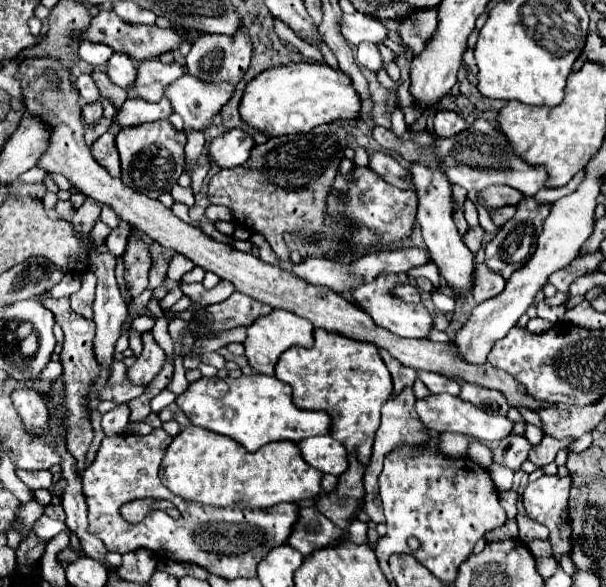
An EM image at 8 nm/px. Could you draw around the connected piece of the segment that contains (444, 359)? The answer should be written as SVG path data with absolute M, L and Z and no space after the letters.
M25 59L19 65L17 73L21 73L19 81L21 81L21 89L23 89L25 111L29 115L43 119L43 123L51 131L49 147L41 155L37 167L41 167L47 173L59 173L59 175L67 177L73 187L83 191L87 197L109 205L123 221L127 221L129 225L143 231L159 245L173 249L173 251L185 255L187 259L191 259L195 265L203 267L205 271L211 271L211 273L219 275L221 279L231 281L235 285L235 291L239 291L243 295L249 295L261 303L267 303L273 309L287 309L299 317L305 317L313 323L313 327L321 327L325 331L339 333L339 335L355 339L355 341L373 343L379 349L387 349L397 361L401 361L407 367L441 373L445 377L459 375L469 383L497 389L507 397L511 407L523 405L523 407L535 411L537 407L547 405L543 401L535 401L535 399L527 397L525 389L505 371L499 371L499 369L491 367L489 363L483 363L483 365L463 363L457 357L457 349L453 343L433 343L427 339L403 339L403 337L391 335L391 331L383 331L383 327L375 325L375 321L365 311L361 311L355 303L349 303L347 299L343 299L339 293L327 291L327 287L313 287L311 283L299 279L297 275L291 275L289 271L283 271L281 267L263 263L259 257L255 257L251 253L243 253L243 251L233 249L231 245L219 243L219 241L211 239L209 235L205 235L199 227L193 227L193 225L181 221L179 217L175 217L173 211L163 207L161 201L155 201L155 199L149 199L147 195L139 195L139 193L131 191L131 187L123 185L121 179L111 177L105 171L105 167L101 167L93 159L93 155L85 143L85 137L83 137L85 127L83 127L83 119L81 119L81 109L83 109L81 97L79 97L73 81L69 77L69 69L65 69L57 59Z

